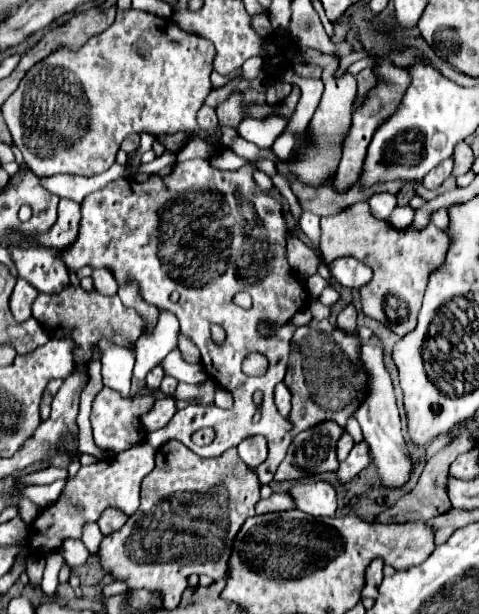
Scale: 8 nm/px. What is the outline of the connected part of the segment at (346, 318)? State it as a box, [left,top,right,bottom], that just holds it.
[336,304,356,332]

